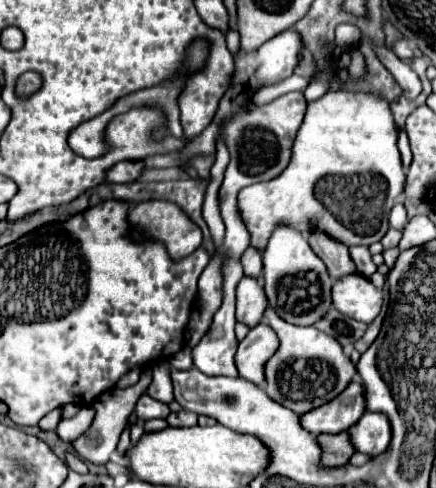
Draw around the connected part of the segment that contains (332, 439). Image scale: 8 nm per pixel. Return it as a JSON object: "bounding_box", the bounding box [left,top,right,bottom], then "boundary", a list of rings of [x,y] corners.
{"bounding_box":[318,432,354,468],"boundary":[[[340,432],[340,434],[320,434],[318,438],[318,446],[322,448],[322,458],[320,464],[324,468],[338,468],[338,466],[346,466],[350,456],[354,454],[354,448],[348,440],[348,432]]]}

